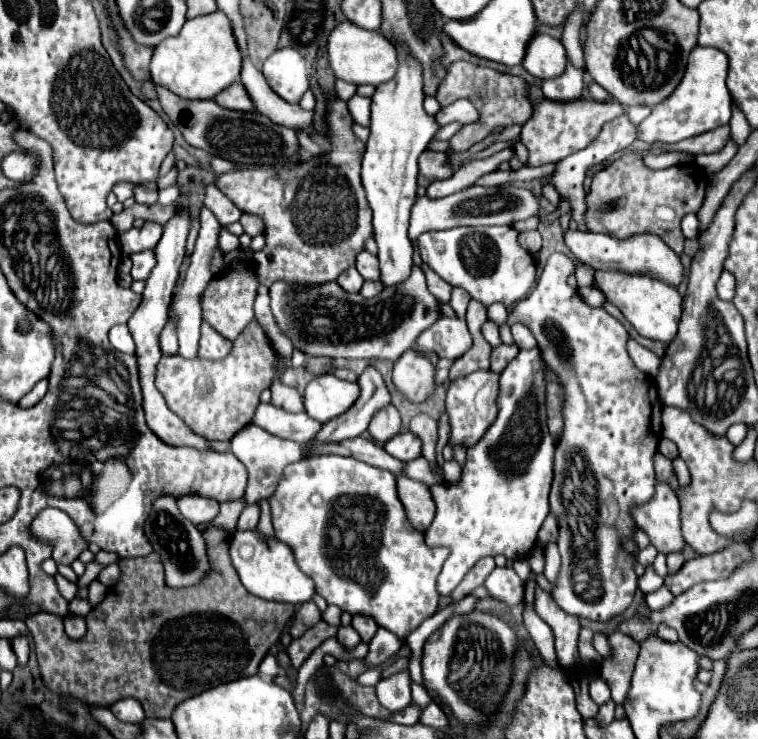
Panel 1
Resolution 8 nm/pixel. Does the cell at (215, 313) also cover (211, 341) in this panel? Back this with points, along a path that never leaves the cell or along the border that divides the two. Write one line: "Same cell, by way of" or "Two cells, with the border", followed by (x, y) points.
Two cells, with the border (202, 320), (206, 321), (208, 324), (210, 324), (210, 326), (213, 326), (222, 336), (225, 336), (226, 338), (228, 338), (228, 340), (233, 341)

